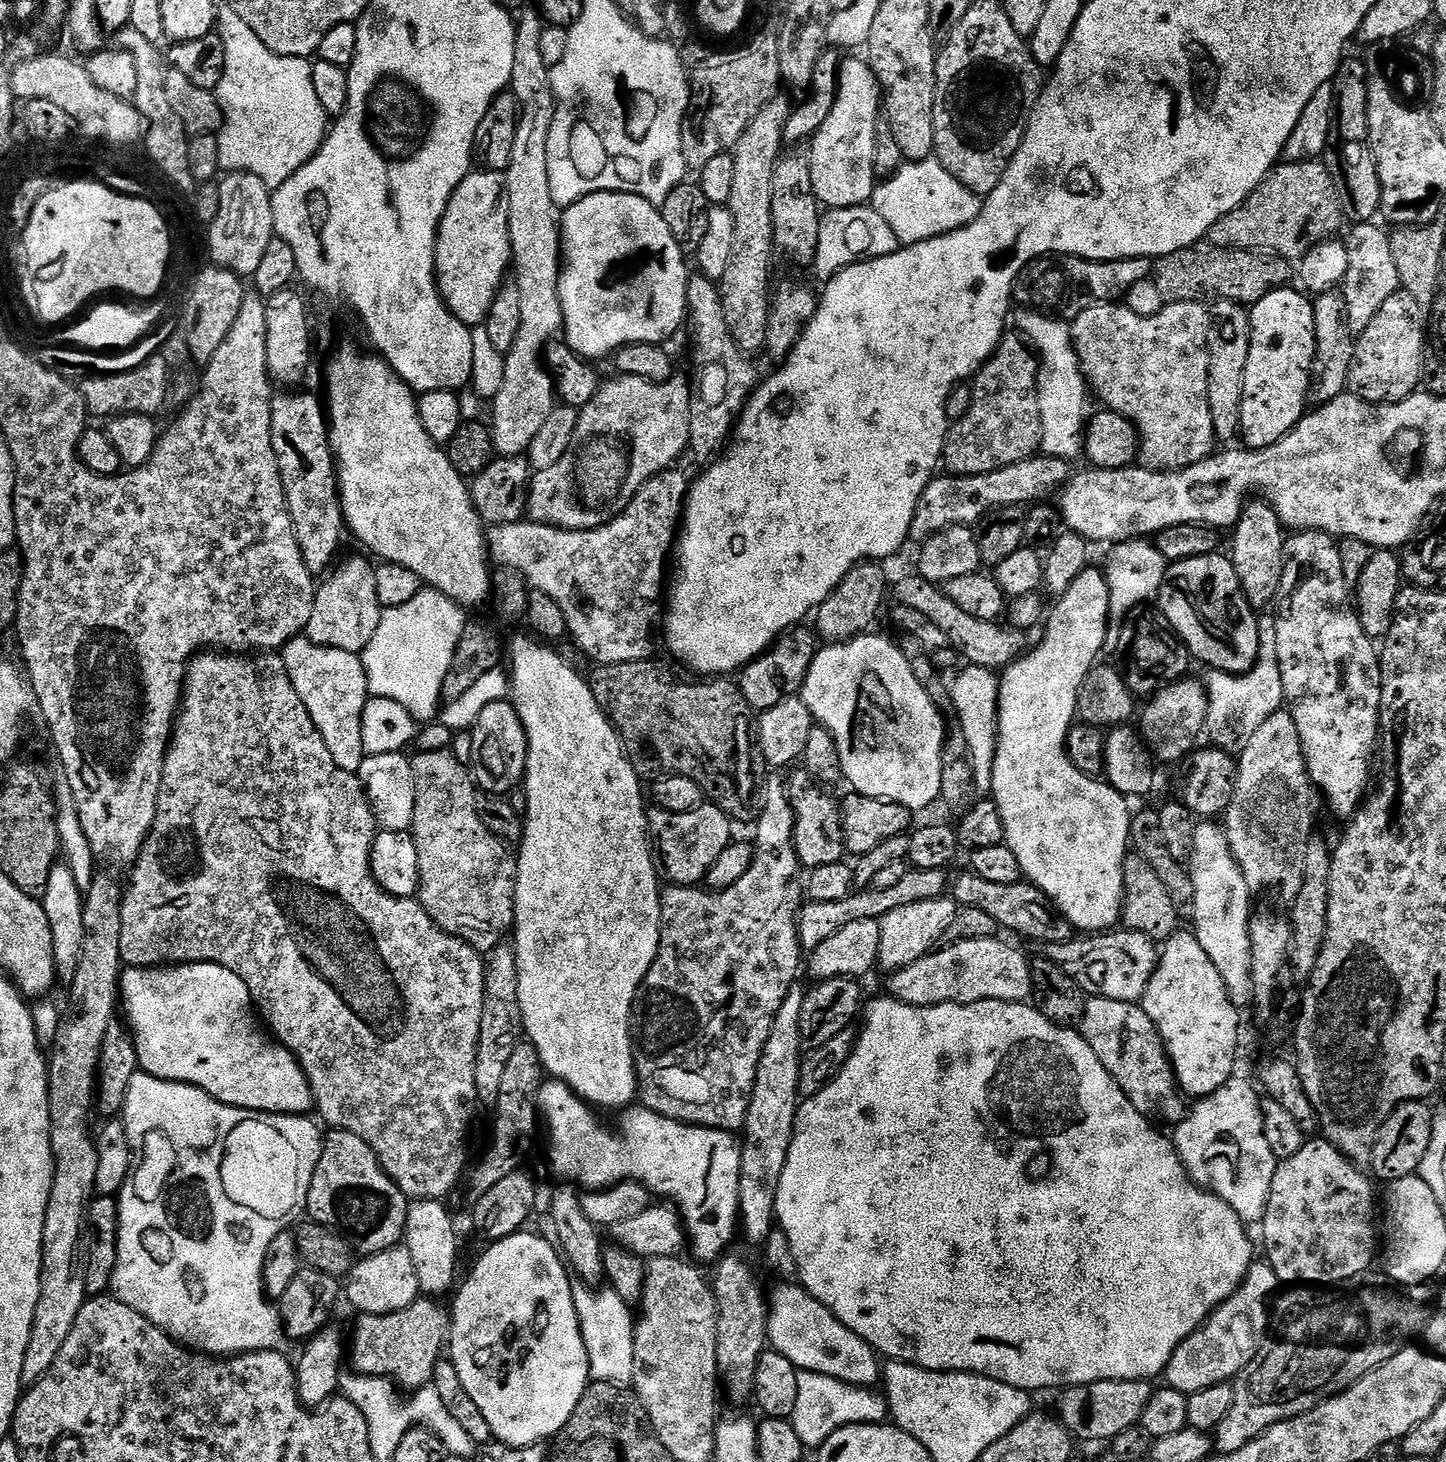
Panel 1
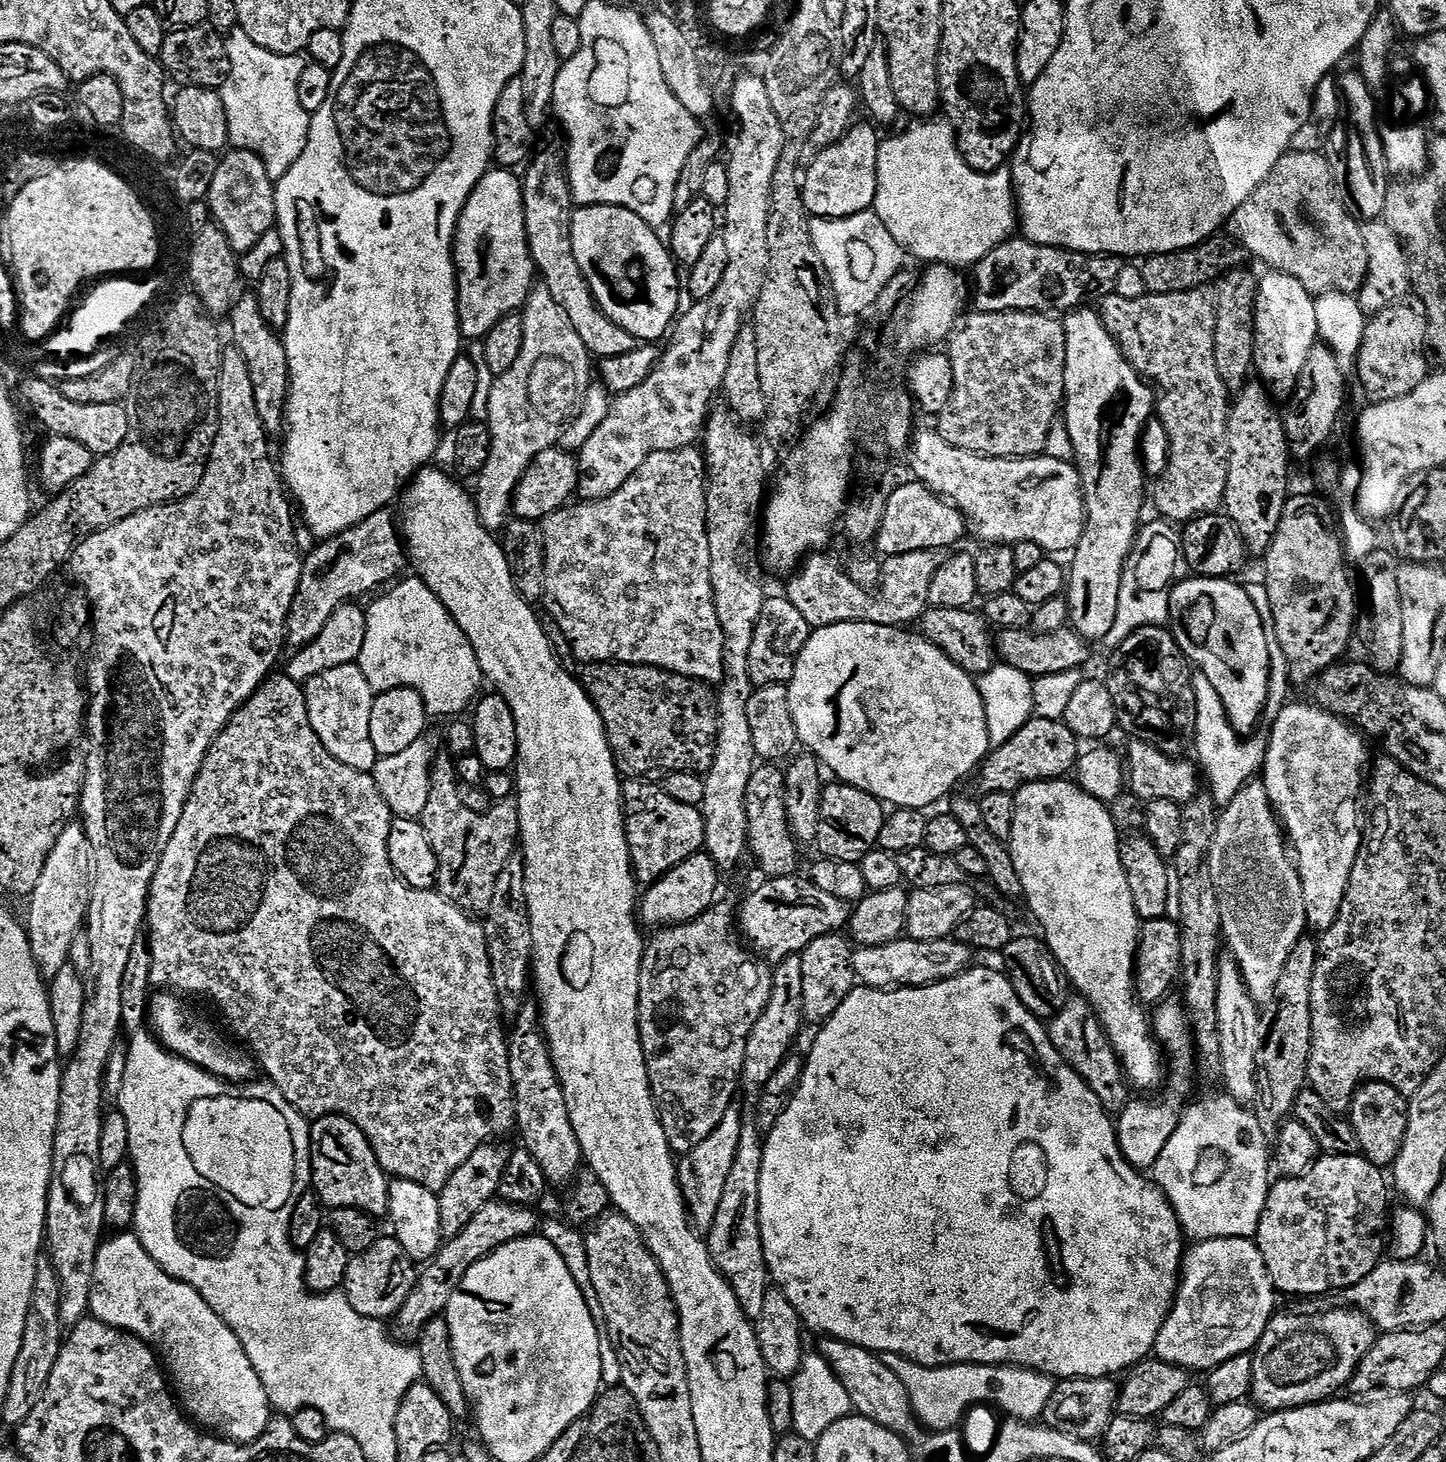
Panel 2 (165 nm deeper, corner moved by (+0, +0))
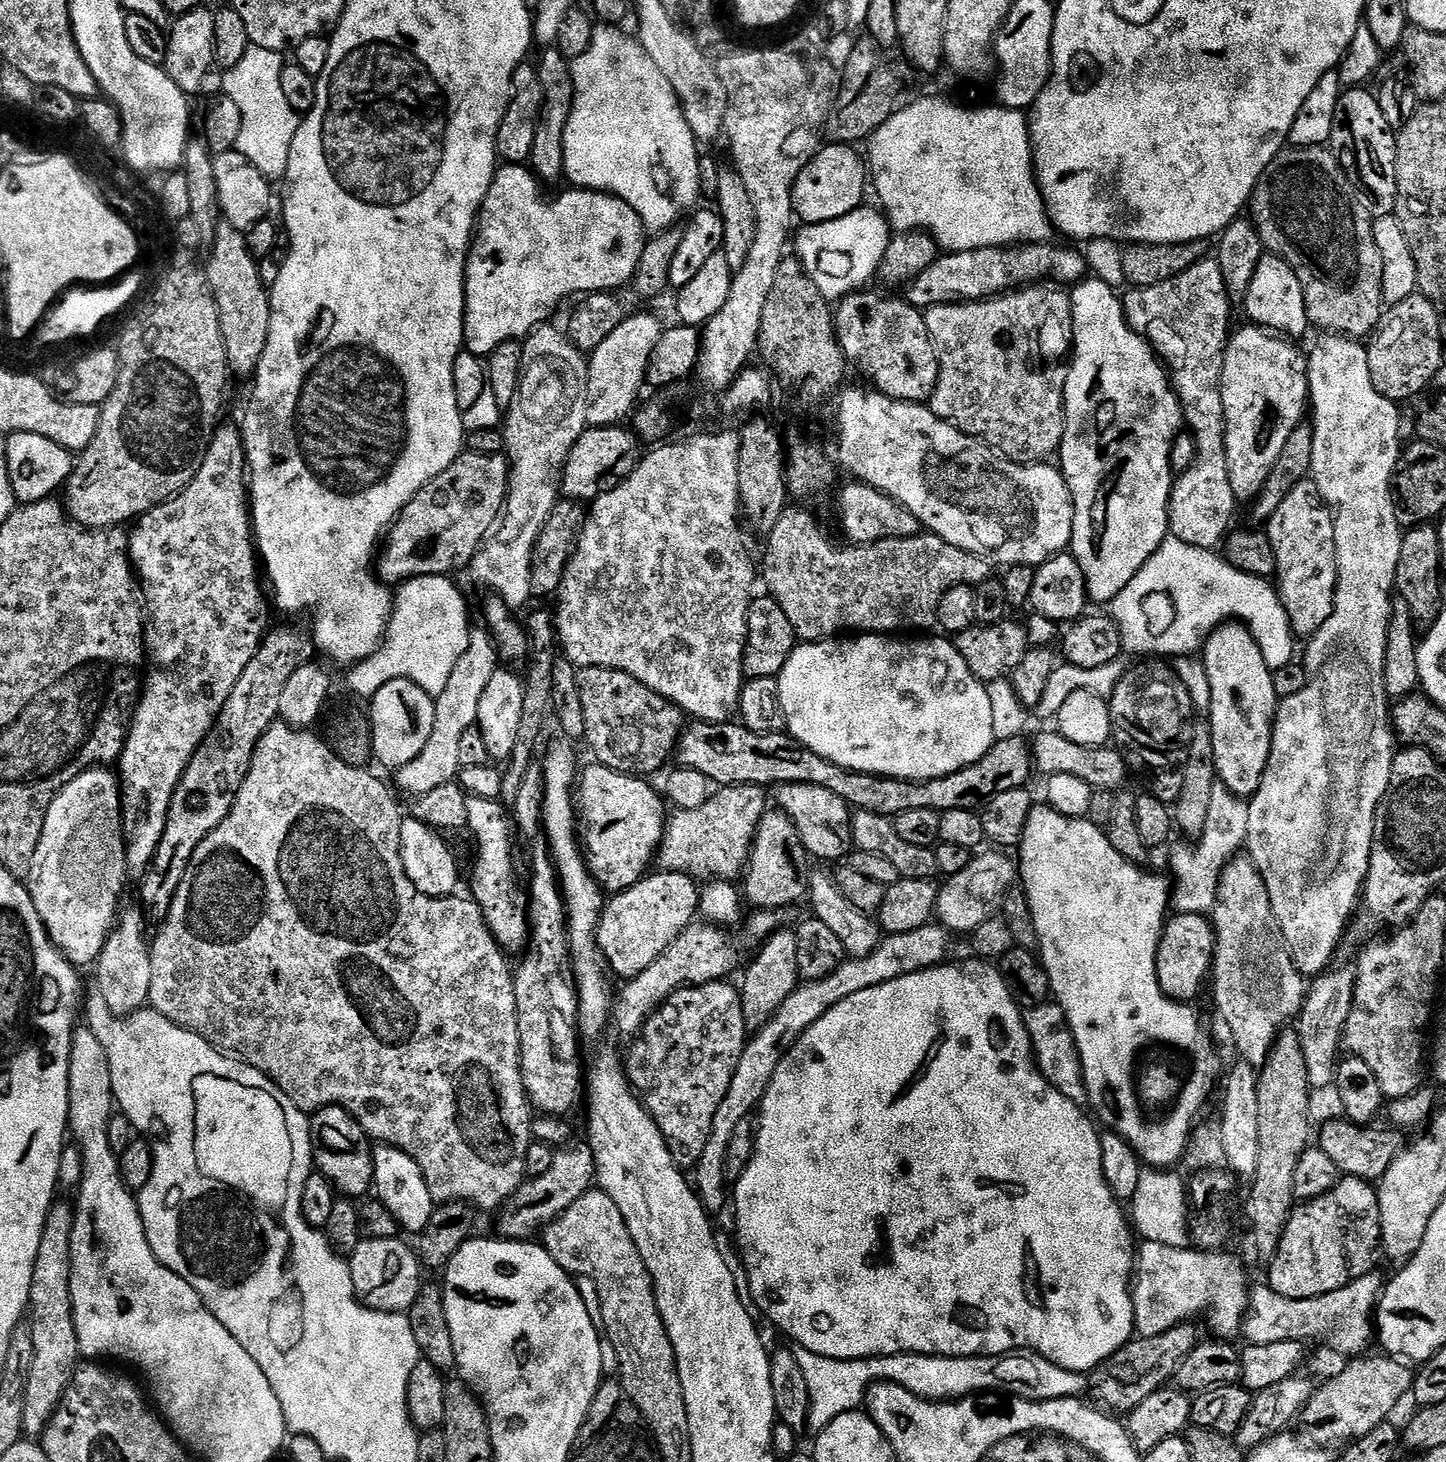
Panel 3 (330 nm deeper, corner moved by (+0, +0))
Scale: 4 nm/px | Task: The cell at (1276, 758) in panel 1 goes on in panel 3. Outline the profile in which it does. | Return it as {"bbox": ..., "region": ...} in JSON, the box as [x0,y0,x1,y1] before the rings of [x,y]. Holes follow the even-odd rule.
{"bbox":[1210,854,1306,1066],"region":[[[1247,854],[1233,856],[1220,875],[1216,904],[1212,907],[1210,919],[1212,927],[1216,929],[1216,956],[1212,960],[1210,977],[1210,992],[1212,988],[1216,1008],[1240,1051],[1239,1059],[1253,1066],[1265,1064],[1273,1042],[1287,1025],[1284,1023],[1287,1020],[1295,1021],[1299,1017],[1306,995],[1306,980],[1292,961],[1288,946],[1276,927],[1270,894]]]}

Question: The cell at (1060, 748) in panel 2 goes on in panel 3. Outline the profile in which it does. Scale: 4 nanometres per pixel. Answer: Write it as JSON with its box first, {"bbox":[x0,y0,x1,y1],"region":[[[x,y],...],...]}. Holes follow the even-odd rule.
{"bbox":[674,722,1034,818],"region":[[[740,722],[689,723],[680,734],[680,742],[674,756],[679,767],[693,768],[701,774],[706,774],[706,778],[716,786],[813,784],[838,794],[838,798],[846,801],[848,807],[856,812],[894,818],[905,810],[925,808],[944,813],[955,808],[975,809],[985,798],[991,798],[1002,790],[1025,787],[1029,783],[1027,780],[1034,776],[1034,765],[1029,745],[1023,744],[1022,741],[1020,736],[1006,741],[997,740],[978,763],[933,780],[899,780],[893,776],[851,772],[848,768],[814,754],[814,750],[810,750],[805,744],[799,744],[787,731],[755,732],[745,728]]]}

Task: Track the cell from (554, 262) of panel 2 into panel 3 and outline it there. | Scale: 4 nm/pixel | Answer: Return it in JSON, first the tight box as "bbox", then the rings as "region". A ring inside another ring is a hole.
{"bbox":[530,46,576,185],"region":[[[552,46],[541,58],[540,64],[535,65],[538,74],[538,82],[542,82],[542,94],[544,95],[544,109],[540,115],[538,134],[534,134],[534,150],[530,161],[531,171],[537,180],[545,185],[556,184],[565,179],[564,174],[564,135],[566,126],[570,122],[572,103],[576,97],[574,90],[574,78],[572,66],[568,57],[560,53],[559,48]]]}

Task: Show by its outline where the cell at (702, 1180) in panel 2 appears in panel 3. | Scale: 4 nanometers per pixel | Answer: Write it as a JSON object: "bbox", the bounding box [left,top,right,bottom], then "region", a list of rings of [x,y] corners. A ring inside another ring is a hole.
{"bbox":[694,922,949,1214],"region":[[[929,922],[926,926],[910,930],[906,934],[888,934],[870,954],[845,958],[826,978],[797,984],[790,998],[786,998],[786,1002],[778,1006],[768,1024],[762,1026],[744,1045],[744,1053],[734,1070],[730,1090],[726,1090],[726,1098],[722,1098],[718,1114],[714,1114],[712,1133],[706,1142],[706,1150],[702,1150],[702,1158],[694,1169],[696,1195],[699,1196],[705,1212],[715,1214],[723,1210],[727,1200],[729,1203],[730,1177],[726,1153],[730,1138],[734,1135],[734,1126],[749,1119],[757,1111],[761,1098],[770,1086],[770,1078],[774,1078],[774,1070],[778,1070],[778,1062],[782,1062],[784,1054],[792,1049],[794,1042],[798,1042],[798,1038],[802,1038],[806,1029],[814,1026],[814,1022],[818,1022],[818,1018],[822,1018],[826,1010],[842,1002],[842,998],[850,998],[850,994],[858,994],[858,990],[870,990],[870,986],[878,986],[906,974],[914,974],[927,968],[939,968],[949,959],[948,939],[948,929],[939,922]]]}

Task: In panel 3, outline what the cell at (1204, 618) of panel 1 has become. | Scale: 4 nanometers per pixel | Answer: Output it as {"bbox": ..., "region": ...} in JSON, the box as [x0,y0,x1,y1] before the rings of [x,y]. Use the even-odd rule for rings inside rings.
{"bbox":[1202,622,1278,798],"region":[[[1225,622],[1214,629],[1204,641],[1202,659],[1206,678],[1210,678],[1210,723],[1214,738],[1216,775],[1226,790],[1241,798],[1250,798],[1258,790],[1270,758],[1272,721],[1276,719],[1278,707],[1272,681],[1273,669],[1266,666],[1266,658],[1250,630],[1239,622]]]}

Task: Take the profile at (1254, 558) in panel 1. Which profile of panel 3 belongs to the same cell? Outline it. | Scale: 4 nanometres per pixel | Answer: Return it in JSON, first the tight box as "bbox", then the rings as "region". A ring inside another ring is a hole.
{"bbox":[1222,326,1310,502],"region":[[[1247,326],[1231,333],[1222,362],[1222,410],[1224,411],[1224,437],[1226,438],[1226,466],[1230,470],[1230,486],[1237,501],[1252,502],[1266,482],[1278,454],[1294,429],[1299,427],[1310,404],[1308,395],[1308,358],[1295,348],[1293,341],[1281,338],[1259,326]]]}

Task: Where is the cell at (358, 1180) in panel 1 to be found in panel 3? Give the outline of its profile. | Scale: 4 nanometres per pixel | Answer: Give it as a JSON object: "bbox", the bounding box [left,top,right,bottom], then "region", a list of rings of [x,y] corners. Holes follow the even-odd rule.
{"bbox":[310,1104,374,1197],"region":[[[332,1104],[329,1108],[318,1109],[311,1117],[310,1123],[312,1126],[312,1159],[319,1175],[327,1178],[341,1197],[367,1197],[373,1191],[374,1144],[362,1130],[359,1122],[345,1108]]]}

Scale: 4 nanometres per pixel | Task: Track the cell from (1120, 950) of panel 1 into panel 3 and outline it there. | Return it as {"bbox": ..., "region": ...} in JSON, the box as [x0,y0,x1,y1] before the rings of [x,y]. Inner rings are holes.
{"bbox":[1156,914,1216,1004],"region":[[[1176,914],[1164,925],[1164,932],[1160,935],[1160,945],[1156,955],[1156,973],[1158,986],[1164,991],[1169,1000],[1176,1000],[1179,1004],[1195,1001],[1200,991],[1205,991],[1212,974],[1212,960],[1216,956],[1216,929],[1207,915]]]}

